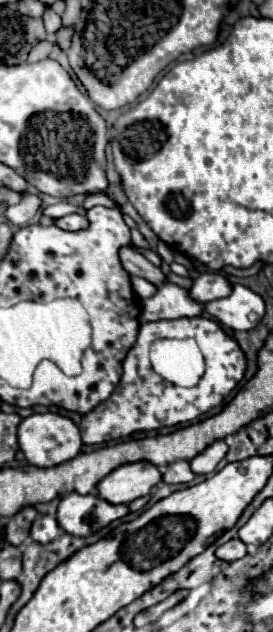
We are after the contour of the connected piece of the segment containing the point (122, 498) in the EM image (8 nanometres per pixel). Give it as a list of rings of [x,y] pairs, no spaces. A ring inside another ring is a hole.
[[[133,462],[115,468],[97,484],[97,496],[109,504],[131,504],[147,496],[161,482],[161,472],[149,462]]]

